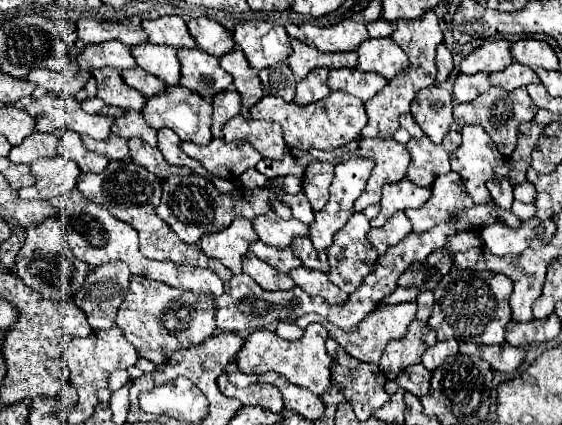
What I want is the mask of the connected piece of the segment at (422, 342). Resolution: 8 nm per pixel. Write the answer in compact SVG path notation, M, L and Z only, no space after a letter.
M413 321L409 325L407 335L401 341L389 341L379 367L381 371L387 375L387 379L395 379L399 375L399 371L407 369L409 365L415 365L421 361L421 355L427 351L429 345L435 345L435 331L421 321Z

